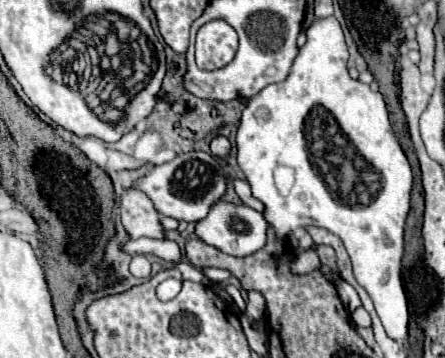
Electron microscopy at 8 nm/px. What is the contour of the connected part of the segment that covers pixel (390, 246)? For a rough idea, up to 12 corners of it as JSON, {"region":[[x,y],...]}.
{"region":[[335,16],[245,106],[237,164],[289,236],[337,234],[387,334],[411,166]]}

